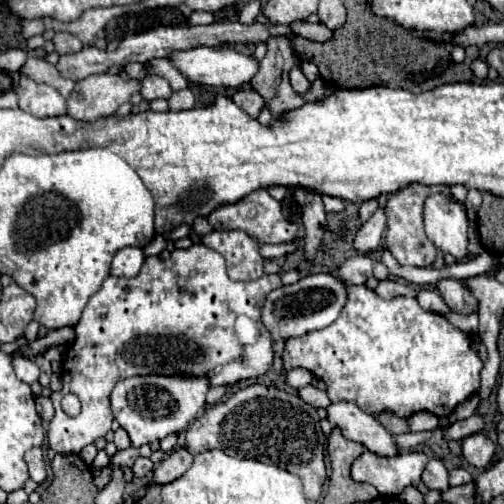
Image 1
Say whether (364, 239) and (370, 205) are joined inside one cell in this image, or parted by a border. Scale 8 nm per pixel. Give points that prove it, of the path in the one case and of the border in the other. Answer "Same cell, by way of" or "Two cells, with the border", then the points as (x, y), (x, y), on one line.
Two cells, with the border (361, 224), (367, 222), (376, 212), (376, 209), (379, 209), (382, 205)

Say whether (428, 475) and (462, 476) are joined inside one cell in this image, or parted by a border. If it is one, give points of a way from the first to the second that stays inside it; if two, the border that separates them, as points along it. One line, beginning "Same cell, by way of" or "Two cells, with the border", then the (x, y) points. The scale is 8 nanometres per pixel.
Two cells, with the border (449, 468), (448, 483), (450, 487)

